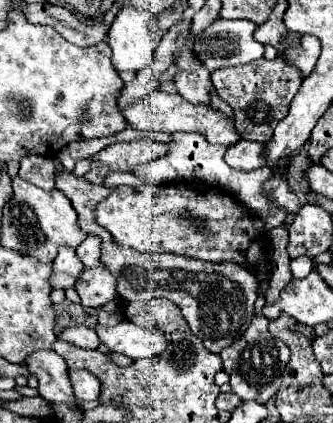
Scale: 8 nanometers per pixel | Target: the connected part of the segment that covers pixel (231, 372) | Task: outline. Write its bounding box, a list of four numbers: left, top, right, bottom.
[220,300,288,404]

